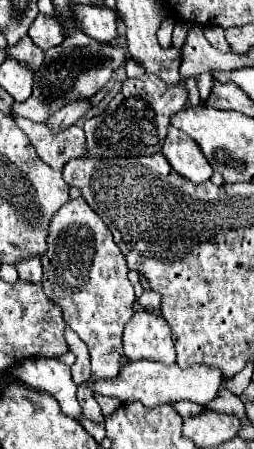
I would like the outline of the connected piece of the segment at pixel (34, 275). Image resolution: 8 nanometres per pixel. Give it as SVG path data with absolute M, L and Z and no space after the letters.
M24 257L16 263L16 271L20 275L20 279L26 281L40 281L42 279L42 257Z

